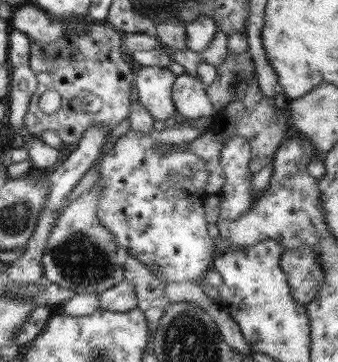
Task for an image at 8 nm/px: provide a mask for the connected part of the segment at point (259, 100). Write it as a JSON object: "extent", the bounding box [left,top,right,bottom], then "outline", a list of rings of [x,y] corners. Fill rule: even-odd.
{"extent":[155,72,289,196],"outline":[[[255,72],[255,77],[250,80],[244,97],[230,102],[222,110],[221,114],[215,116],[215,120],[206,130],[206,136],[197,138],[197,140],[193,140],[191,143],[183,145],[183,147],[175,147],[175,145],[155,145],[155,152],[161,153],[161,156],[165,156],[165,153],[173,152],[177,148],[183,148],[183,150],[189,150],[189,152],[199,156],[205,161],[207,173],[209,173],[209,179],[204,186],[205,193],[209,196],[217,196],[221,194],[221,191],[223,191],[226,185],[225,171],[221,167],[221,148],[223,148],[227,139],[237,135],[239,138],[245,140],[245,144],[249,144],[251,152],[249,171],[254,176],[255,173],[261,171],[261,169],[272,162],[274,154],[277,152],[279,146],[281,146],[288,129],[289,120],[285,110],[277,113],[274,99],[266,97],[260,91]]]}

